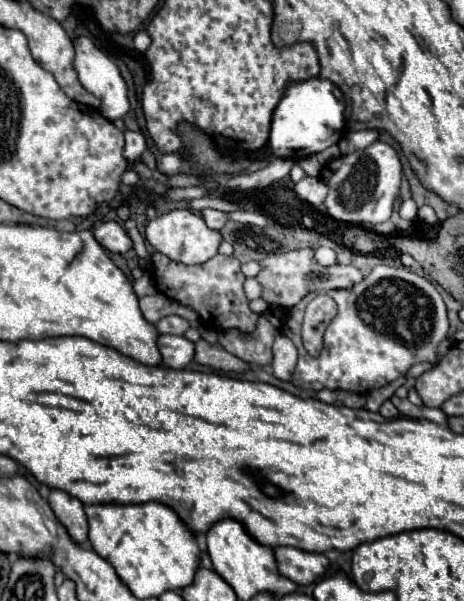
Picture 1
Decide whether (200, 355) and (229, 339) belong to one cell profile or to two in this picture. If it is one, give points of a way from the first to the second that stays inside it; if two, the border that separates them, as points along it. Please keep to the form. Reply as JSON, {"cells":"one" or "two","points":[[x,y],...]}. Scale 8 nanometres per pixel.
{"cells":"two","points":[[216,341],[225,350],[252,365]]}

